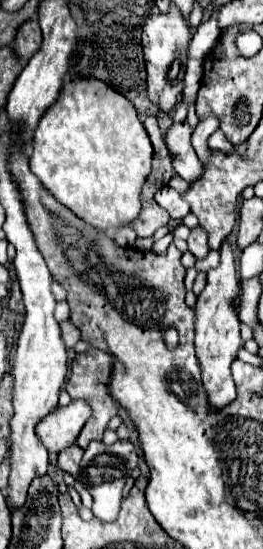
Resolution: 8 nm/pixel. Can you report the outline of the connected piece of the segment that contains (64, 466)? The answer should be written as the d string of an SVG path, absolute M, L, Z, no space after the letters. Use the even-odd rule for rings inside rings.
M70 445L64 451L58 453L58 465L62 471L70 473L72 477L80 475L80 461L82 461L84 451L78 445Z

